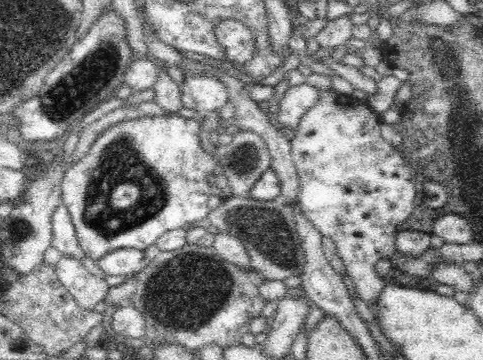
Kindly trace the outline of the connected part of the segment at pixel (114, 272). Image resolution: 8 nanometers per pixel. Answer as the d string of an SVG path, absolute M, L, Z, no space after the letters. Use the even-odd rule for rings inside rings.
M135 249L114 250L98 260L99 266L105 274L125 278L143 270L146 262L145 252Z

